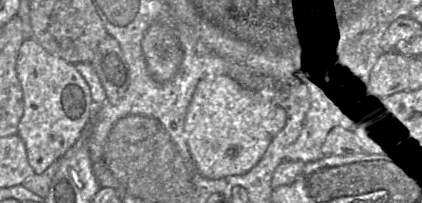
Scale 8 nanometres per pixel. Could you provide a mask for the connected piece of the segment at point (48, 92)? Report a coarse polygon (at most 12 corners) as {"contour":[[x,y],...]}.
{"contour":[[33,38],[17,135],[41,174],[98,107],[75,65]]}

